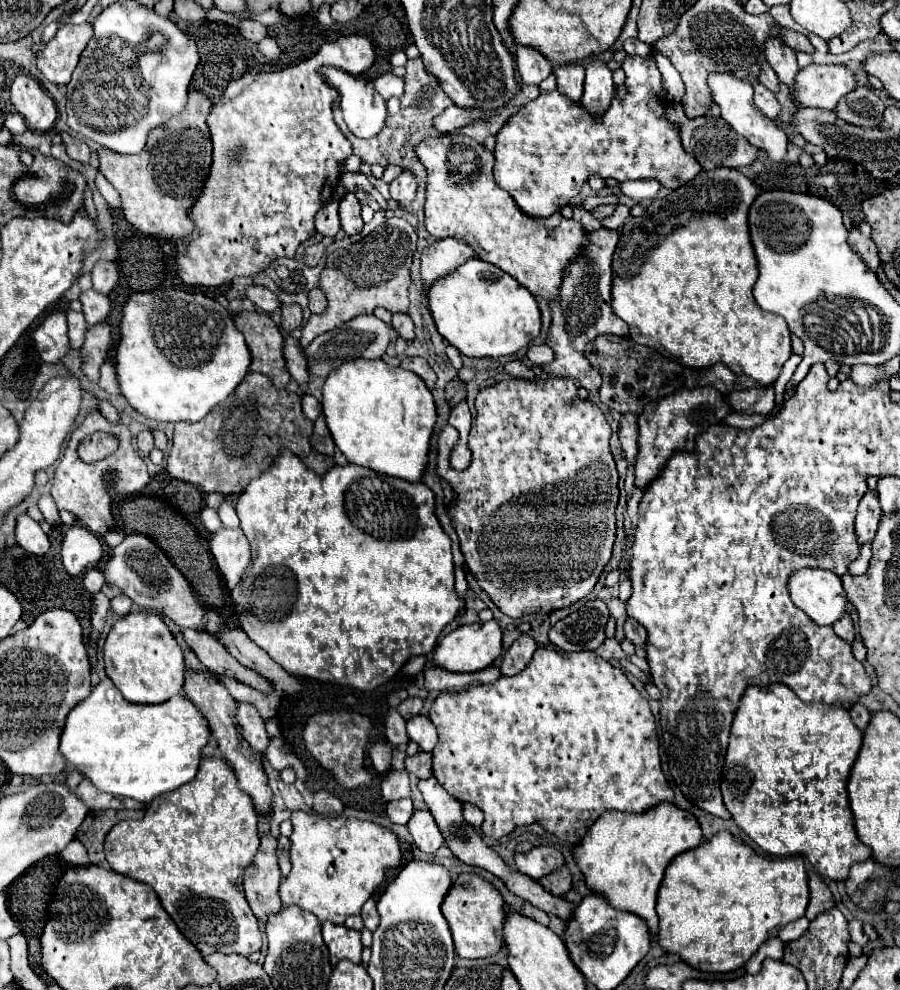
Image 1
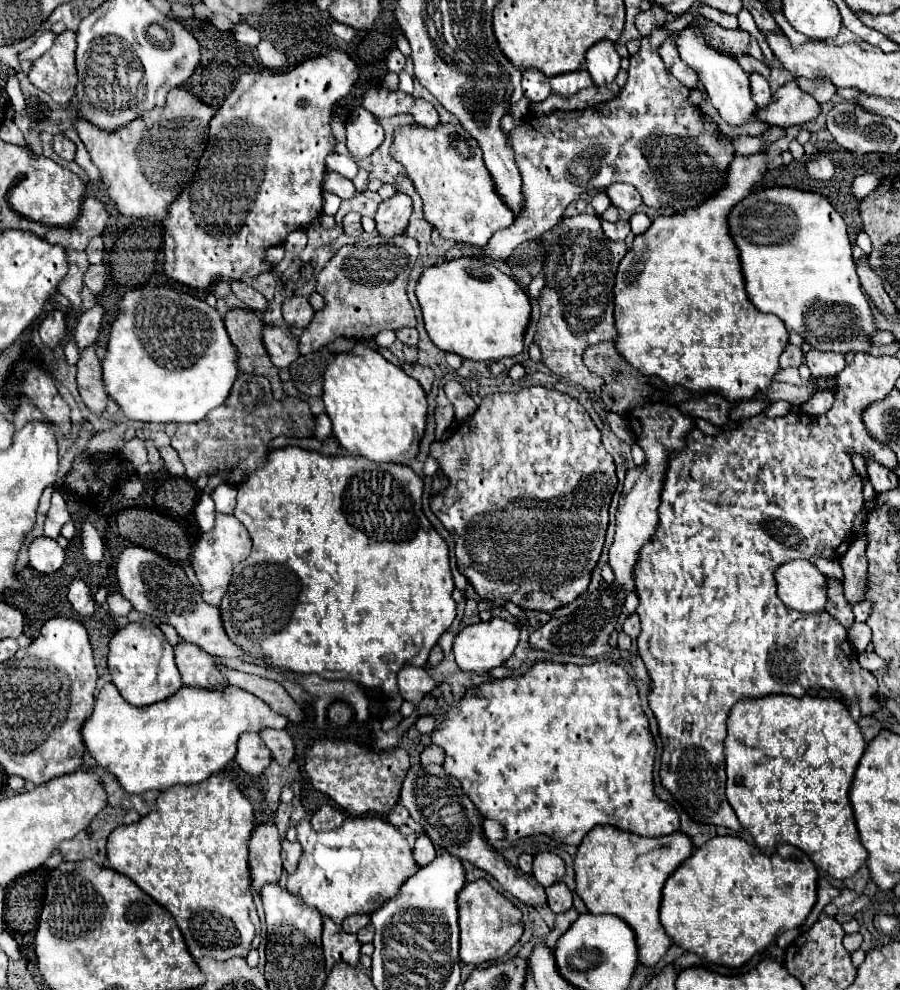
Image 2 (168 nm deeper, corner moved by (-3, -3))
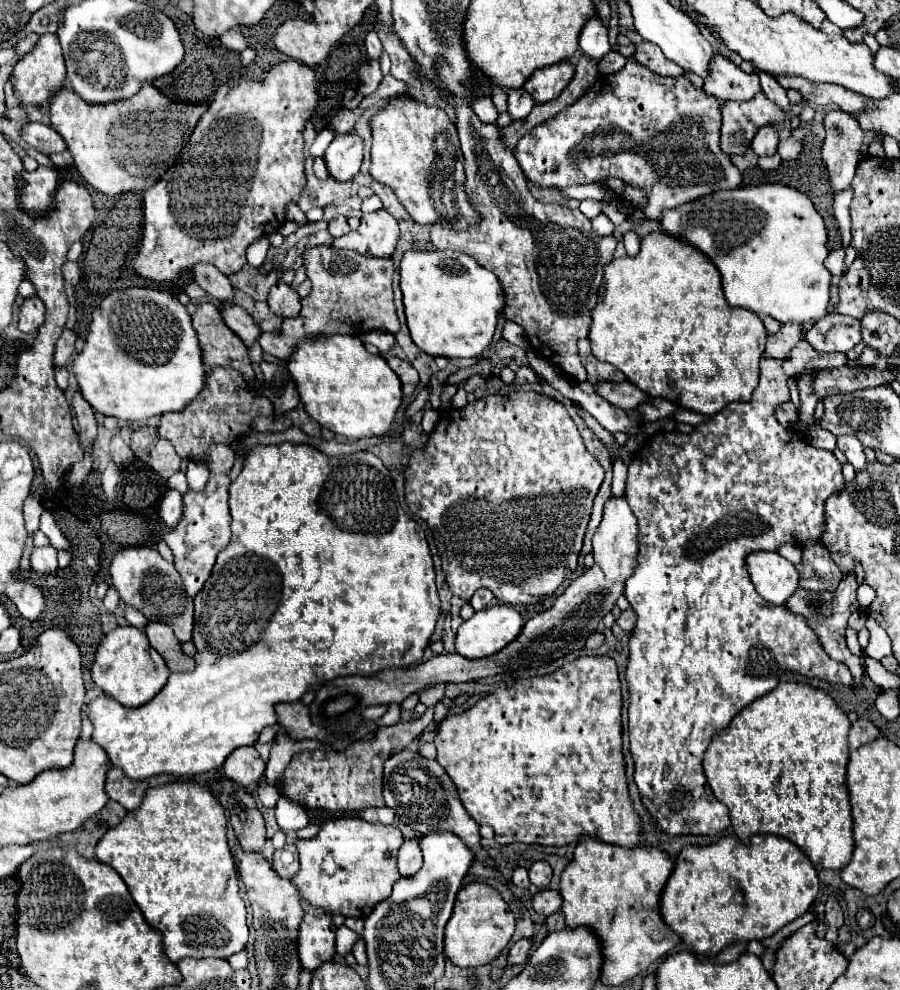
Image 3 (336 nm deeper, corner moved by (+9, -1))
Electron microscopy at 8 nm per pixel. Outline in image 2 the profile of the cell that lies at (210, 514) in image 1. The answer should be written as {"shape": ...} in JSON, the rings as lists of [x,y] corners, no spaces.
{"shape":[[[202,494],[200,502],[196,504],[194,508],[194,514],[196,514],[196,520],[198,520],[198,526],[206,532],[210,528],[214,528],[214,520],[216,520],[216,510],[214,510],[214,502],[208,494]]]}

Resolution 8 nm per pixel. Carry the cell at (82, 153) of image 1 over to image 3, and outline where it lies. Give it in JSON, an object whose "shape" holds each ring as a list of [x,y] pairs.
{"shape":[[[26,122],[24,128],[20,130],[20,136],[24,142],[28,142],[30,146],[34,146],[38,152],[44,152],[44,154],[56,154],[66,150],[62,136],[56,134],[50,126],[44,126],[38,122]]]}

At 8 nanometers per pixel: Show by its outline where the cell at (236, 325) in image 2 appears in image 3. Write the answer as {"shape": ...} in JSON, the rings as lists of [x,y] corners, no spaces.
{"shape":[[[200,304],[192,314],[192,326],[202,348],[202,362],[206,368],[234,368],[252,386],[254,370],[248,358],[246,344],[222,322],[222,314],[214,304]]]}

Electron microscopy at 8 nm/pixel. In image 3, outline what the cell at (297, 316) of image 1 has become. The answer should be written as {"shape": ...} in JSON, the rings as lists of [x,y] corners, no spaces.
{"shape":[[[278,280],[272,288],[270,288],[270,294],[268,294],[268,306],[270,310],[276,314],[276,316],[282,316],[282,318],[294,318],[300,314],[300,296],[298,292],[284,284],[282,280]]]}

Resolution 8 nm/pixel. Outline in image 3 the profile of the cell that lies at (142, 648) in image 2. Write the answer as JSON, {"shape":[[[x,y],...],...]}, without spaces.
{"shape":[[[118,626],[108,632],[98,644],[94,664],[92,664],[92,682],[104,690],[104,694],[118,700],[122,706],[138,708],[150,702],[168,682],[170,670],[162,656],[150,646],[146,634],[134,626]]]}

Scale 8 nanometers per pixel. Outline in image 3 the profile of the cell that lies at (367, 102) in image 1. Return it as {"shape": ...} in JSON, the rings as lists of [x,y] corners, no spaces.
{"shape":[[[354,134],[336,136],[332,144],[326,148],[324,162],[332,180],[336,182],[352,180],[358,174],[362,162],[362,138]]]}

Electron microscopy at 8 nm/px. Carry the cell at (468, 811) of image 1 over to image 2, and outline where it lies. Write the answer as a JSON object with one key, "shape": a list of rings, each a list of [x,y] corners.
{"shape":[[[484,820],[484,834],[488,840],[502,840],[504,832],[500,824],[494,824],[494,820]]]}

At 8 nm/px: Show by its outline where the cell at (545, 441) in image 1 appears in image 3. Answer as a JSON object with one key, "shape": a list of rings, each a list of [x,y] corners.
{"shape":[[[512,392],[508,396],[490,394],[476,402],[466,404],[466,408],[450,408],[442,412],[436,428],[428,434],[426,444],[418,450],[412,450],[404,478],[406,478],[404,488],[408,496],[406,504],[412,510],[412,514],[422,518],[428,524],[428,528],[434,532],[434,540],[436,540],[440,560],[442,560],[442,570],[446,574],[446,582],[452,594],[468,602],[478,588],[488,588],[500,602],[518,606],[518,604],[536,604],[552,596],[560,588],[560,584],[566,582],[576,570],[576,560],[582,548],[582,538],[586,534],[586,526],[592,512],[592,500],[602,484],[604,470],[598,464],[598,460],[586,450],[582,436],[562,402],[546,394],[536,394],[536,392]]]}

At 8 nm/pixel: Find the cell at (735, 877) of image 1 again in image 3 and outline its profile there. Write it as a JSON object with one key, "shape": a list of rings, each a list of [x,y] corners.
{"shape":[[[755,835],[746,846],[736,838],[722,838],[710,846],[686,846],[662,892],[664,922],[678,932],[682,942],[696,954],[716,956],[726,944],[762,940],[778,932],[810,910],[818,896],[818,874],[808,856],[794,844],[775,835]]]}

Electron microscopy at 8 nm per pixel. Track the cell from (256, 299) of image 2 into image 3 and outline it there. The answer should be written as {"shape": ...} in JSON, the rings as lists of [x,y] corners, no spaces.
{"shape":[[[194,264],[192,266],[192,274],[194,274],[194,282],[204,290],[208,292],[210,296],[218,298],[220,302],[226,302],[226,300],[232,300],[232,284],[230,280],[216,270],[216,266],[212,264]]]}

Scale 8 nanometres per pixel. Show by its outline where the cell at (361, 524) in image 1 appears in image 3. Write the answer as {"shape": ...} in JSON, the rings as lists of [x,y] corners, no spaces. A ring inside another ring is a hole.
{"shape":[[[282,442],[278,446],[254,446],[244,462],[244,468],[236,480],[230,484],[230,512],[232,512],[232,538],[228,546],[218,554],[218,560],[212,568],[210,578],[206,580],[204,588],[194,596],[194,634],[192,642],[198,648],[192,656],[196,662],[196,668],[192,672],[172,672],[168,678],[168,684],[162,692],[158,692],[148,704],[140,708],[126,708],[120,702],[116,702],[110,696],[98,696],[92,700],[88,708],[88,716],[94,724],[92,740],[100,744],[110,762],[124,770],[130,778],[150,778],[156,774],[174,774],[174,776],[196,776],[214,768],[220,768],[224,760],[230,756],[234,748],[240,746],[252,746],[260,732],[268,726],[278,724],[274,706],[280,702],[296,702],[306,694],[308,690],[316,690],[318,686],[332,682],[340,676],[350,674],[376,674],[378,670],[390,668],[390,666],[414,666],[422,660],[424,648],[430,642],[430,636],[434,632],[436,620],[440,616],[440,600],[438,594],[432,592],[434,586],[434,568],[432,568],[432,556],[430,548],[424,540],[424,530],[418,522],[414,522],[400,506],[398,496],[394,494],[394,484],[390,478],[388,468],[382,464],[382,460],[372,452],[358,452],[350,456],[330,458],[318,448],[310,444],[292,444]],[[374,536],[376,546],[372,542],[368,544],[366,538]]]}

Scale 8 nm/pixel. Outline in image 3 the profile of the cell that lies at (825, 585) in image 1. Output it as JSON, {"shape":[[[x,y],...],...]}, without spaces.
{"shape":[[[752,552],[746,556],[746,570],[756,592],[768,602],[784,604],[798,588],[798,572],[778,552]]]}

